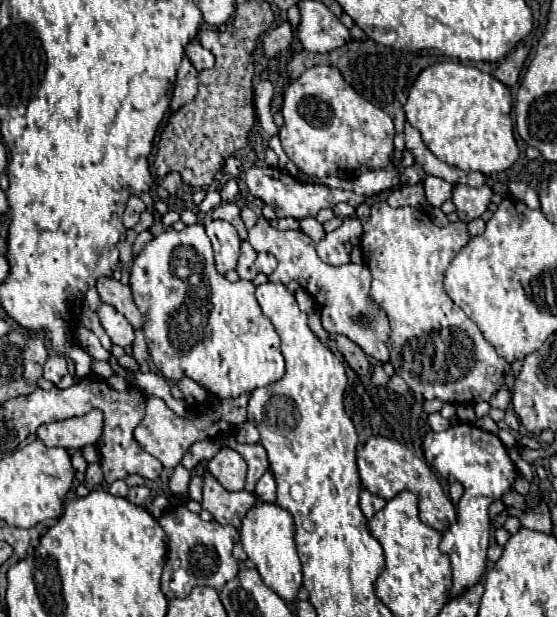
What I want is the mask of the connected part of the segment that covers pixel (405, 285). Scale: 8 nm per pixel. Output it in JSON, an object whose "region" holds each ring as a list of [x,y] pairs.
{"region":[[[379,201],[371,205],[371,215],[363,221],[361,235],[361,251],[363,261],[367,263],[373,283],[371,283],[371,299],[379,305],[379,309],[387,315],[391,323],[389,335],[389,351],[391,365],[395,373],[405,379],[413,393],[421,393],[425,399],[441,399],[443,403],[477,403],[489,401],[495,391],[499,391],[505,383],[505,371],[509,363],[495,353],[495,349],[485,341],[479,327],[457,307],[443,289],[443,277],[457,255],[457,251],[469,241],[467,225],[463,221],[449,223],[445,227],[437,227],[429,215],[415,207],[389,207],[387,201]]]}

